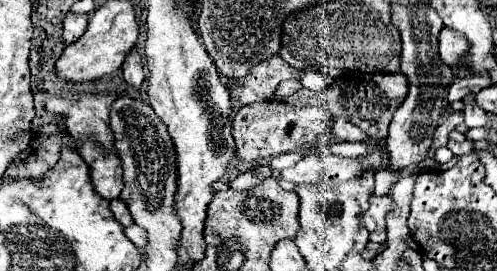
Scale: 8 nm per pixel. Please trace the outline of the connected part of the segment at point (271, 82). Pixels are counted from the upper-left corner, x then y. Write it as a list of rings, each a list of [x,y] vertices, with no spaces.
[[[279,55],[257,63],[249,75],[245,77],[243,87],[235,89],[231,83],[227,83],[231,91],[231,99],[237,99],[239,103],[255,103],[255,101],[267,101],[275,95],[277,85],[285,79],[301,79],[303,71],[287,65]]]

